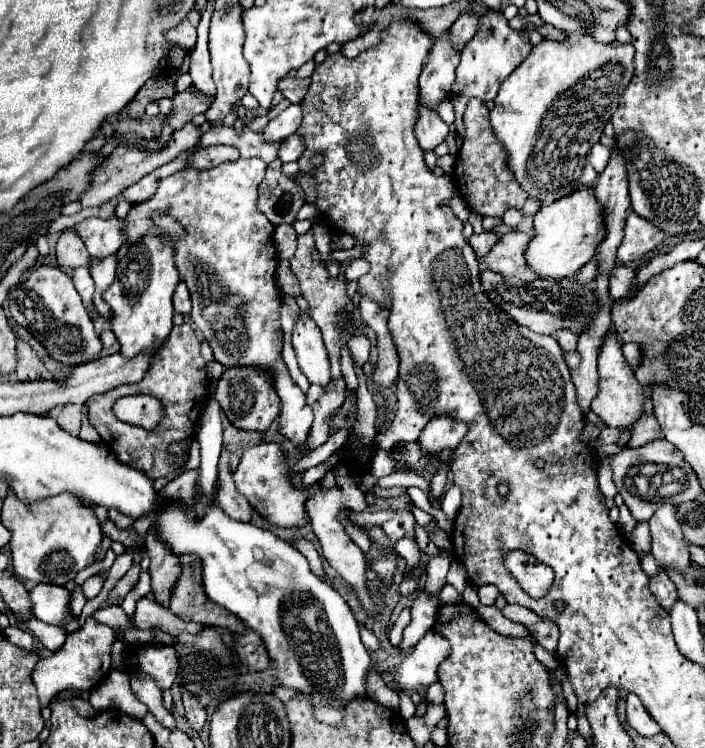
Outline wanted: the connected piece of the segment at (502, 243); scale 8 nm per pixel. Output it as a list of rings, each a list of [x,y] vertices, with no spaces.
[[[518,230],[508,232],[480,260],[488,266],[488,270],[498,272],[502,276],[514,276],[514,278],[520,278],[526,282],[536,280],[538,276],[528,268],[528,264],[524,260],[524,248],[526,248],[528,240],[530,240],[530,236],[524,232],[518,232]]]

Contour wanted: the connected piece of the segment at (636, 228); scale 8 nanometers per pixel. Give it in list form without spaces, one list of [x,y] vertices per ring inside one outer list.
[[[628,210],[626,226],[624,226],[624,240],[618,248],[618,262],[628,264],[638,258],[644,258],[648,252],[658,248],[664,240],[664,232],[652,226],[646,218],[640,218],[632,210]]]

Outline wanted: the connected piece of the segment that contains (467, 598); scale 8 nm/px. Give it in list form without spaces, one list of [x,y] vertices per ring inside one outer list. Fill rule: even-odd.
[[[468,584],[462,593],[462,601],[463,603],[468,604],[469,606],[472,606],[472,608],[476,609],[480,605],[477,595],[477,588],[471,584]]]

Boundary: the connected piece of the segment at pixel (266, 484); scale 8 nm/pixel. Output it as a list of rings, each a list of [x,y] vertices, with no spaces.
[[[264,442],[248,448],[234,472],[234,482],[238,492],[244,494],[248,502],[272,524],[278,524],[282,528],[304,524],[304,490],[300,492],[292,488],[290,470],[278,444]]]

